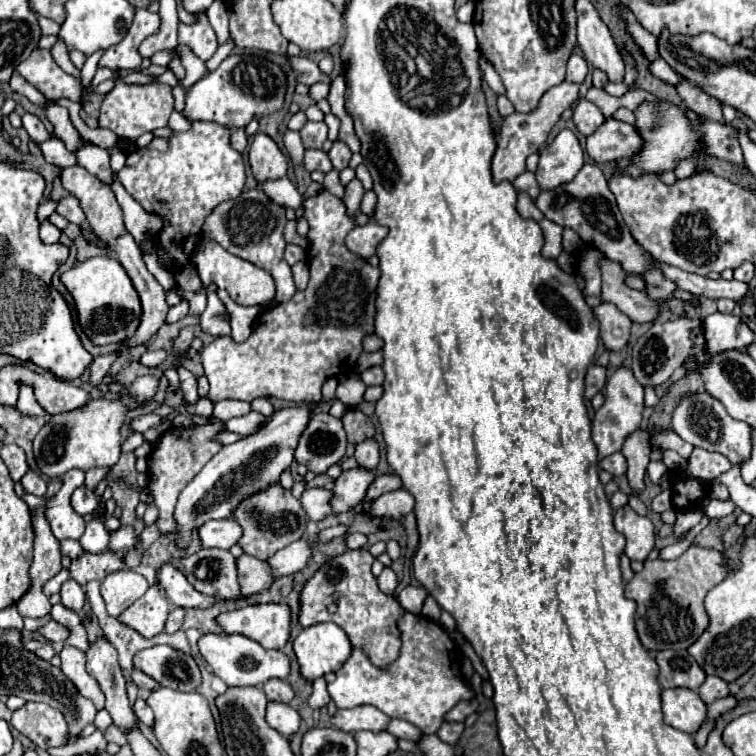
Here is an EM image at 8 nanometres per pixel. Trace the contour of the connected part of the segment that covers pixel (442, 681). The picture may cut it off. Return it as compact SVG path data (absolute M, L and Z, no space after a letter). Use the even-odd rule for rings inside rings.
M407 610L397 620L397 630L401 638L401 652L395 662L387 668L379 668L371 664L369 656L361 648L353 648L349 660L337 670L337 678L327 684L327 692L337 708L371 704L391 718L401 718L415 724L423 734L437 734L445 712L449 712L457 702L473 698L473 690L461 674L459 648L455 660L455 642L449 638L445 628Z

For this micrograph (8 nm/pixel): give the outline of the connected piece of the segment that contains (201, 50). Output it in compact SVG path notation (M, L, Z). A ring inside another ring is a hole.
M197 12L193 24L179 22L177 40L179 40L179 46L187 46L201 60L209 60L219 46L215 30L211 28L205 12Z

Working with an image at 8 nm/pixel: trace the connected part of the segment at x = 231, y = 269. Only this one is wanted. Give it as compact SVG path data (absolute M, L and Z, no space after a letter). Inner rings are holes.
M203 238L201 244L197 246L197 252L193 254L193 264L197 266L199 278L203 288L207 288L211 282L215 282L219 288L225 288L231 296L233 302L241 304L241 306L265 306L275 298L275 282L271 278L269 272L257 268L255 264L229 254L227 250L223 250L217 242Z

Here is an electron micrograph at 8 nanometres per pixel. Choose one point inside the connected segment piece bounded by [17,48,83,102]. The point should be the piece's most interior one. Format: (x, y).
(41, 70)

